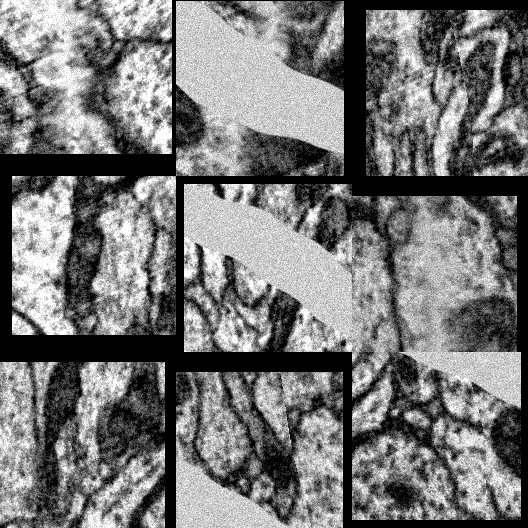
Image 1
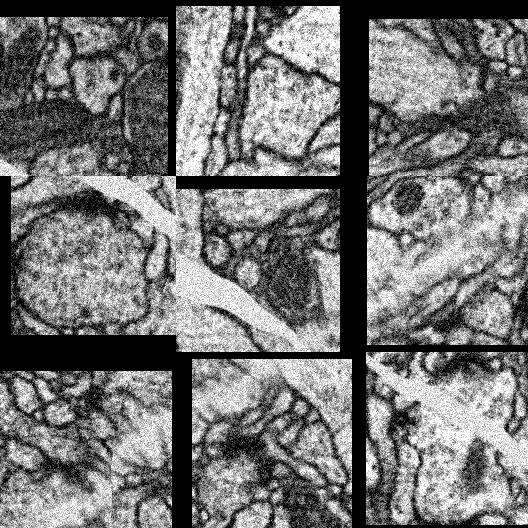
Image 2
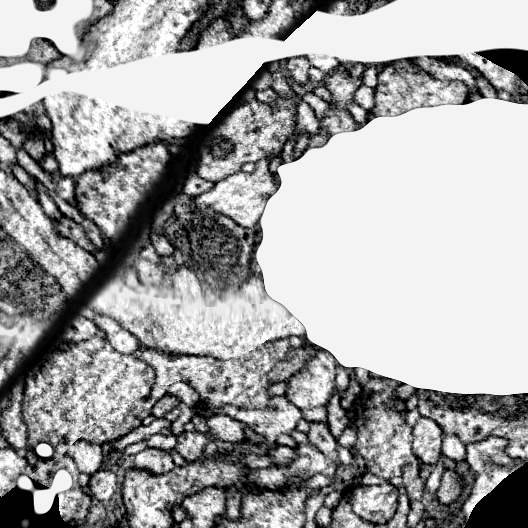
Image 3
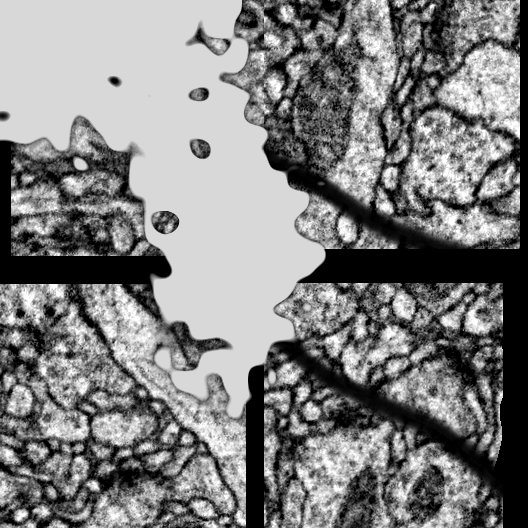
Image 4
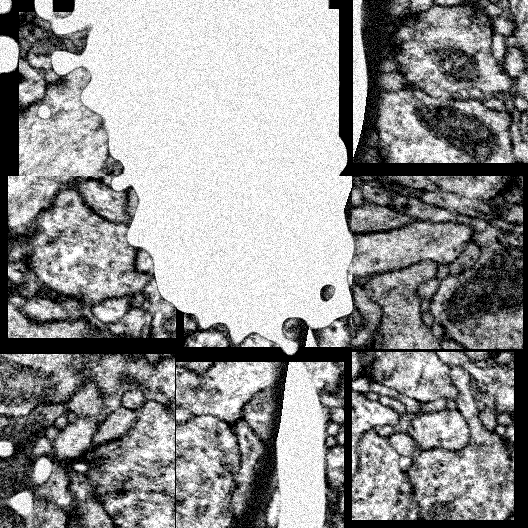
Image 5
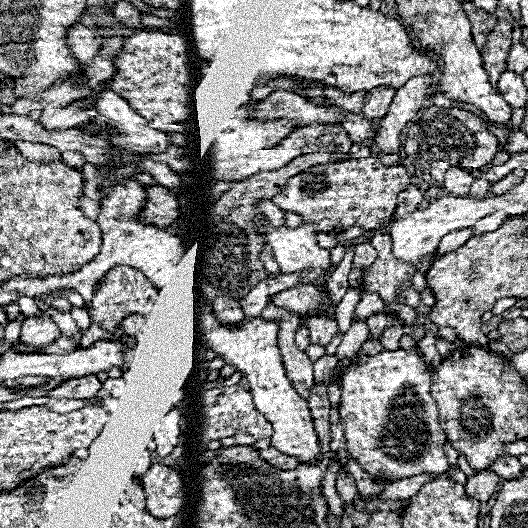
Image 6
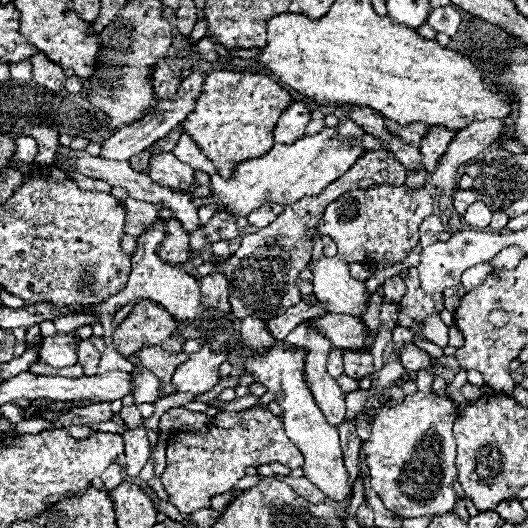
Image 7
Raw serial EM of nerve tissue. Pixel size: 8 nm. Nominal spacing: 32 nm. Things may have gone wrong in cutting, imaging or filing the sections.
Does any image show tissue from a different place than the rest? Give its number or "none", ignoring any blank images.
1

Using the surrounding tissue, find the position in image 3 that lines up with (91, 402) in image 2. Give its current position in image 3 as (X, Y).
(202, 416)

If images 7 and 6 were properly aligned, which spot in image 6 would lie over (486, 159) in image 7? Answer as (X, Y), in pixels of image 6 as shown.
(426, 118)

